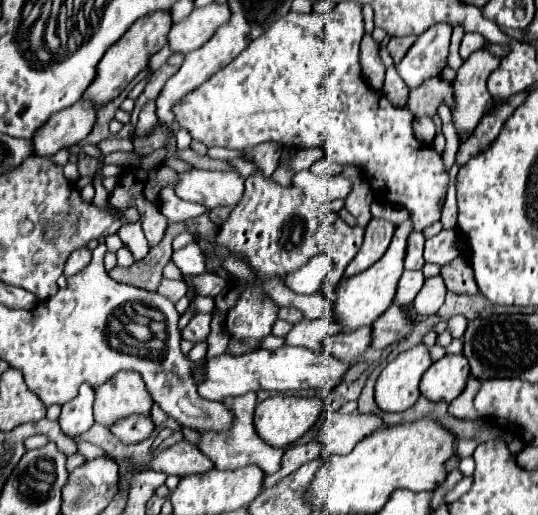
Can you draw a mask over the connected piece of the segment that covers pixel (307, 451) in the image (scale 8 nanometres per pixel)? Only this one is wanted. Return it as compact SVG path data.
M308 442L308 444L296 444L296 446L288 446L284 450L284 456L282 456L282 464L280 464L280 470L274 472L274 474L268 474L266 480L264 480L264 488L270 488L274 486L278 480L282 480L284 476L288 476L290 472L294 472L296 468L300 468L302 464L318 458L320 454L320 444L318 442Z

